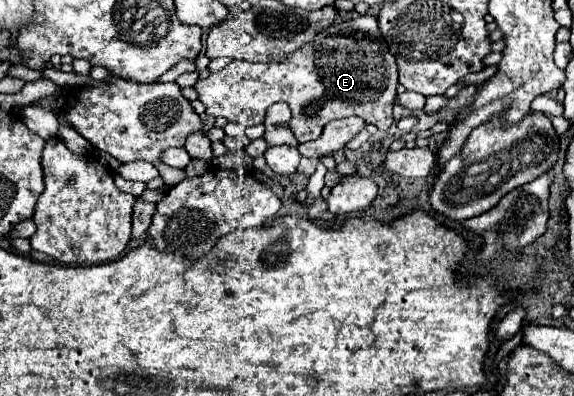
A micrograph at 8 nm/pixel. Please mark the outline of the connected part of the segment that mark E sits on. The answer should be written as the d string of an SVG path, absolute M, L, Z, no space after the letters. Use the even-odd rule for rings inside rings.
M361 16L323 28L311 44L303 44L283 60L257 64L233 60L221 72L197 80L193 88L209 116L235 120L245 128L263 124L267 108L283 100L293 114L291 132L299 142L309 142L321 134L327 122L347 116L359 116L383 132L389 130L397 96L397 64L379 32L377 16Z

